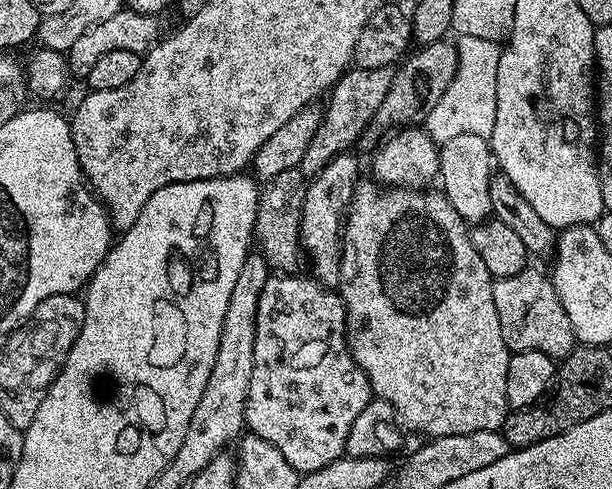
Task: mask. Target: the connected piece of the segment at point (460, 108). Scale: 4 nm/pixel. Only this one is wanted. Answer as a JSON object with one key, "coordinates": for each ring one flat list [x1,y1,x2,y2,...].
{"coordinates":[[459,36,455,39,458,64,450,86,438,96,434,108,430,108,422,126,427,130,433,142,439,144,446,140,454,140,454,136,482,136,491,139,494,132,494,116,498,112,498,62,500,60,501,43,481,40,479,36]]}

